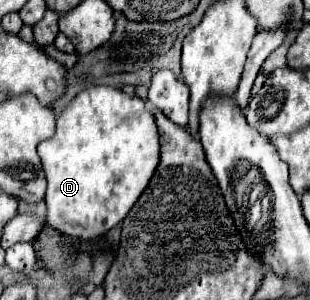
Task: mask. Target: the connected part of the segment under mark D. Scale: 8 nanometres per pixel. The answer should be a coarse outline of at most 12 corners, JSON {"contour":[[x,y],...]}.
{"contour":[[94,86],[38,146],[48,224],[92,240],[160,162],[152,110]]}

